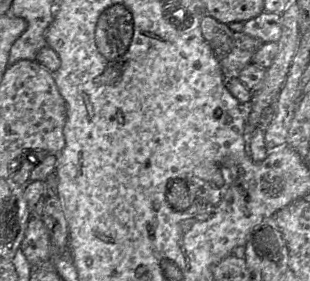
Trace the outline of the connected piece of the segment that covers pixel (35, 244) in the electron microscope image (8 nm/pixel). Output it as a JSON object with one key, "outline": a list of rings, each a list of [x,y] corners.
{"outline":[[[30,217],[20,248],[30,265],[52,260],[52,244],[41,217]]]}

